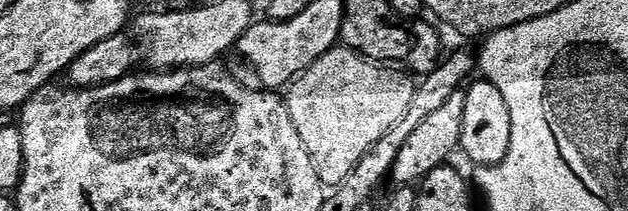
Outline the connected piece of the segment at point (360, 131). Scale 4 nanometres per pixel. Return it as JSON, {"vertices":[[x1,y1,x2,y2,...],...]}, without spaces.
{"vertices":[[339,45,317,59,289,88,286,108,292,113,292,125,296,125,296,133,300,133,300,141,304,141,323,187,339,187,344,177,356,169,360,157,392,125,404,121,416,83,405,70,394,70,398,69,365,59,357,51]]}

